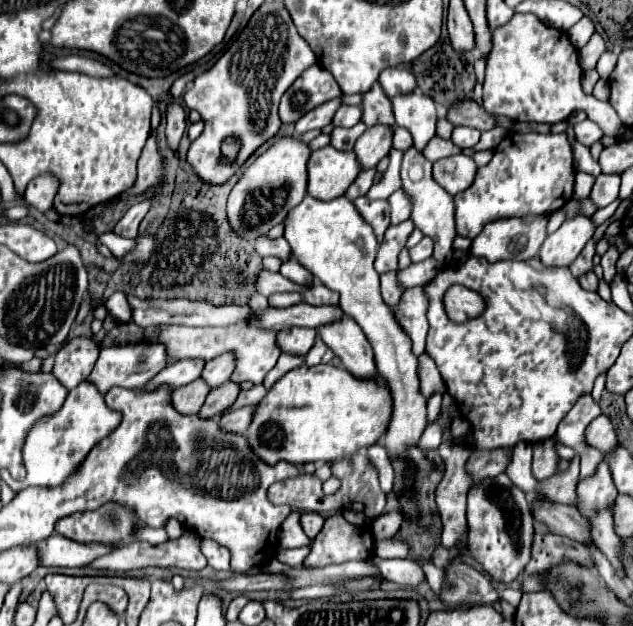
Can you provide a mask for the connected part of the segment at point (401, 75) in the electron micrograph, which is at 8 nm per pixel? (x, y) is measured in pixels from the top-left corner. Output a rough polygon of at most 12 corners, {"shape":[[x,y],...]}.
{"shape":[[400,67],[386,69],[378,81],[388,97],[412,93],[414,75]]}

